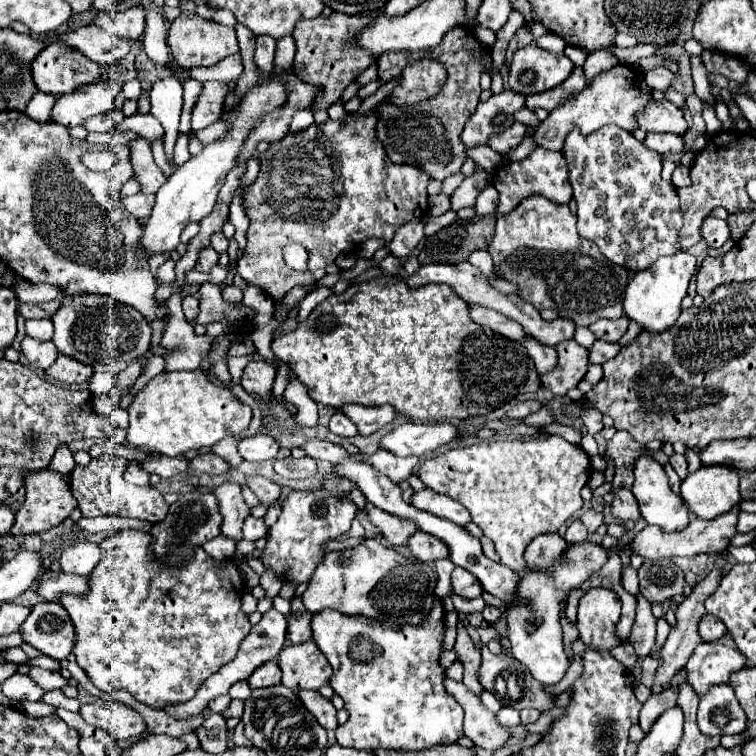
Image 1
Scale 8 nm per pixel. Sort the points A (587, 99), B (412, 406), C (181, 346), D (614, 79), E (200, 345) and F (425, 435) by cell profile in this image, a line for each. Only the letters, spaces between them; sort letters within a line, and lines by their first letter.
A D
B
C E
F

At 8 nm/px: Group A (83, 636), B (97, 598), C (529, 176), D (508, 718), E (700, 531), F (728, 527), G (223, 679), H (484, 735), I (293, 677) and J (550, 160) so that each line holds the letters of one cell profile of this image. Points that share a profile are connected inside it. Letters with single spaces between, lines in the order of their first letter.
A B
C J
D
E F
G
H
I

